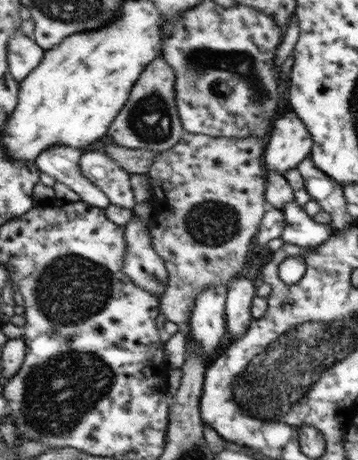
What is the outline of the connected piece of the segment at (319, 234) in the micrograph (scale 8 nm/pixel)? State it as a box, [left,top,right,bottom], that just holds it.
[280,201,332,252]

